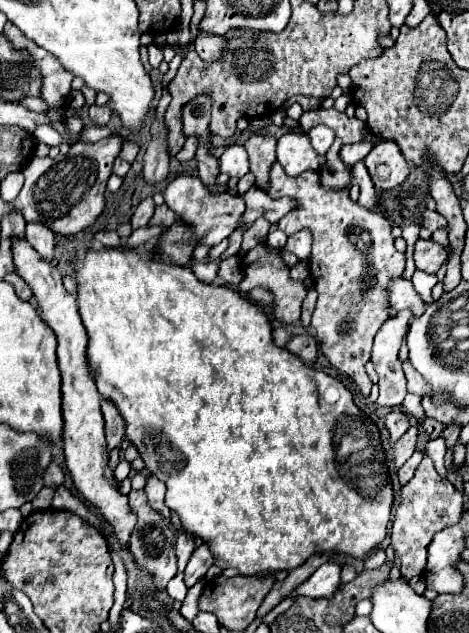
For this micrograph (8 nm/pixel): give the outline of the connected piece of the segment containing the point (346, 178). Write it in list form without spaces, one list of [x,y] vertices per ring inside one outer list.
[[[336,139],[326,153],[326,165],[320,169],[320,183],[326,189],[350,189],[352,185],[350,167],[344,165],[340,159],[340,147],[342,141]]]

